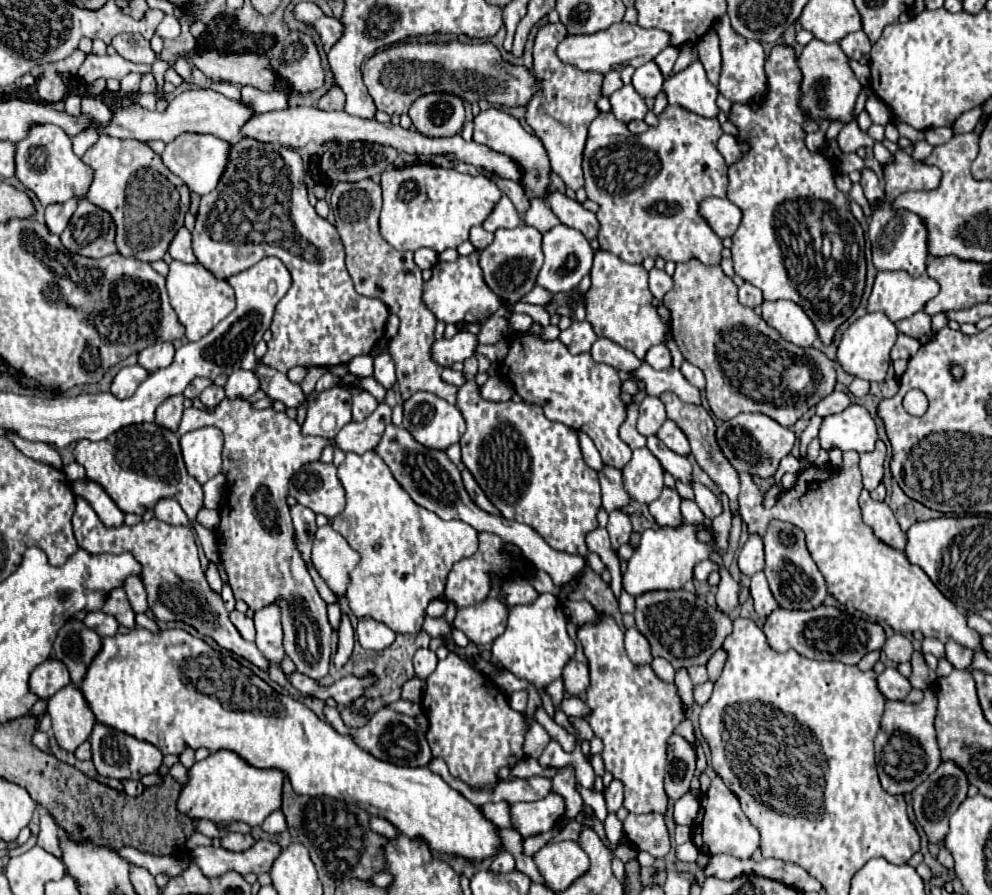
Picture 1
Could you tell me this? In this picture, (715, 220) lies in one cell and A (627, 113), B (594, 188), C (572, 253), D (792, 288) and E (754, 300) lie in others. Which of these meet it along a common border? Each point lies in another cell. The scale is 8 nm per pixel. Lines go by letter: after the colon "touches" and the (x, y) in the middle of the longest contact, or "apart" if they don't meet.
A: apart
B: touches (704, 217)
C: apart
D: touches (740, 211)
E: apart

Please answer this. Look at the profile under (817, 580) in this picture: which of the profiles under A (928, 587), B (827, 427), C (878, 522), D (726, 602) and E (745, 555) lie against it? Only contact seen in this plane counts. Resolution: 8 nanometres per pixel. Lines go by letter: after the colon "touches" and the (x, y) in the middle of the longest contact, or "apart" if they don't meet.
A: touches (805, 546)
B: apart
C: apart
D: apart
E: touches (763, 554)

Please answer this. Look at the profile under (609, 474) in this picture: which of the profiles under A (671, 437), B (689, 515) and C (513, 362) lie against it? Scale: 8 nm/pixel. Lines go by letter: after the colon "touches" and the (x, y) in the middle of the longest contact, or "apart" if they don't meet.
A: apart
B: apart
C: touches (612, 467)

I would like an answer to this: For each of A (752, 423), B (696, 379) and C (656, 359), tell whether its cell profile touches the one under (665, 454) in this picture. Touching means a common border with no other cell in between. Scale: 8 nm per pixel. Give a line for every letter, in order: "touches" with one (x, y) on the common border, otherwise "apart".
A: apart
B: apart
C: apart

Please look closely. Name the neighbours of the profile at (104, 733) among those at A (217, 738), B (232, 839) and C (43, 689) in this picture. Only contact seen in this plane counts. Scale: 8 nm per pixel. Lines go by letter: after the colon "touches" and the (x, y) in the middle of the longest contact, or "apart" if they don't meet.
A: touches (131, 735)
B: apart
C: apart

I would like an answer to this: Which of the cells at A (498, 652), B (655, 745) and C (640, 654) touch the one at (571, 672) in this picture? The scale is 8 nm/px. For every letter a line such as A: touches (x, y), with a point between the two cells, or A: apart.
A: touches (564, 666)
B: touches (589, 676)
C: apart

